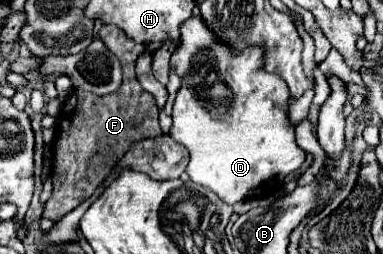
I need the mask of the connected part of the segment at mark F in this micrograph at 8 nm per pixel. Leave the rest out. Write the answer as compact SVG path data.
M104 25L98 37L118 57L122 65L122 85L118 91L108 93L104 97L92 97L92 93L86 91L72 91L70 97L64 101L62 111L58 115L60 133L52 149L56 159L52 173L54 191L52 197L46 201L42 213L52 221L62 219L66 213L90 199L98 185L106 179L114 161L118 161L134 141L162 135L162 129L158 125L158 105L154 103L154 97L138 85L134 73L134 61L138 55L144 53L146 47L130 39L114 25Z

